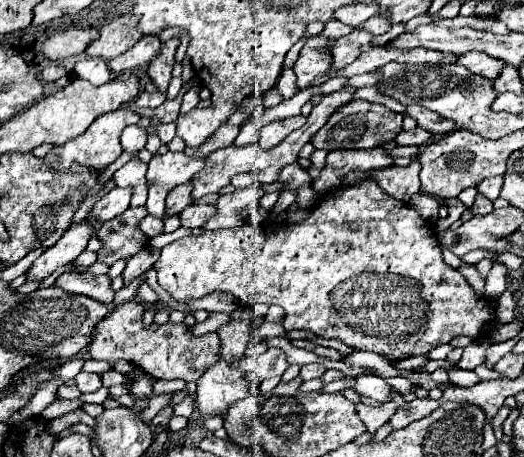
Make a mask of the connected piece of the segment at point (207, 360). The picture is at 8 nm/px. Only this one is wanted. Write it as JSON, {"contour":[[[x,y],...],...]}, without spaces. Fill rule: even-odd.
{"contour":[[[127,301],[117,305],[107,319],[97,325],[97,331],[89,345],[91,359],[105,359],[115,363],[117,359],[127,359],[139,365],[147,375],[155,379],[183,379],[183,381],[197,381],[205,369],[213,367],[219,361],[221,339],[217,333],[207,333],[203,337],[195,337],[189,333],[187,325],[173,325],[165,323],[157,327],[155,323],[145,329],[141,325],[145,307],[137,301]]]}

